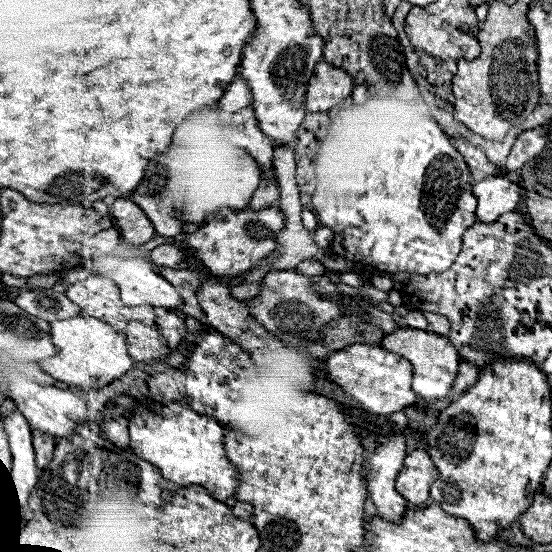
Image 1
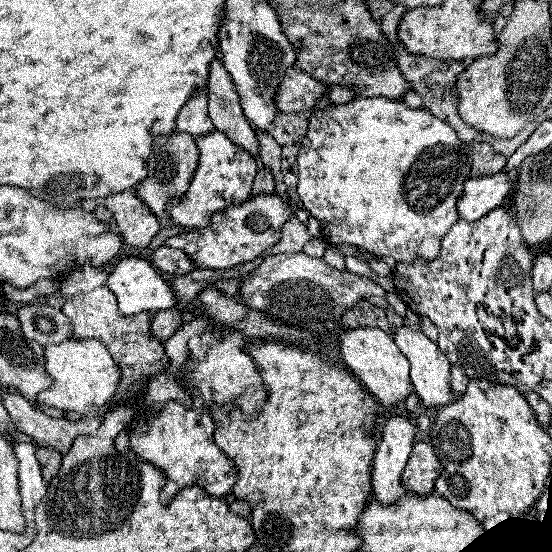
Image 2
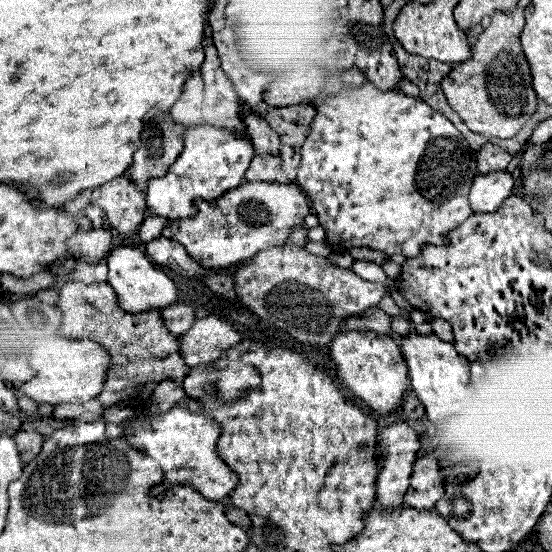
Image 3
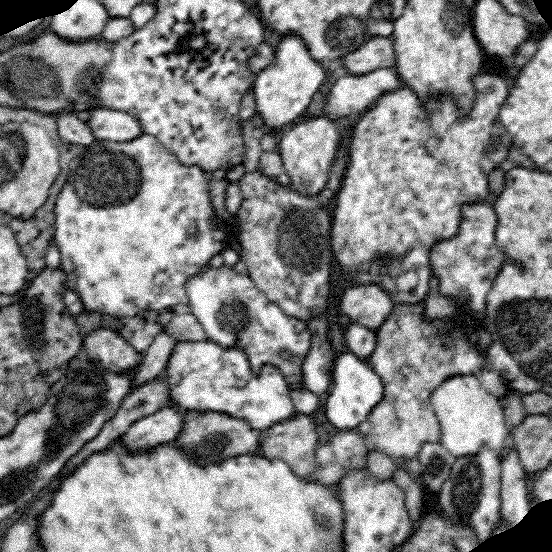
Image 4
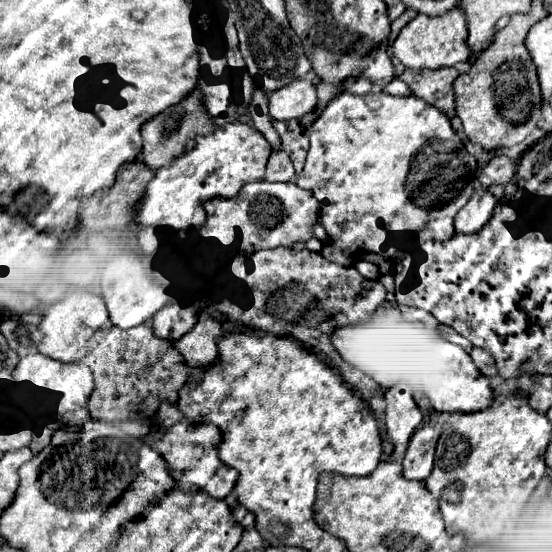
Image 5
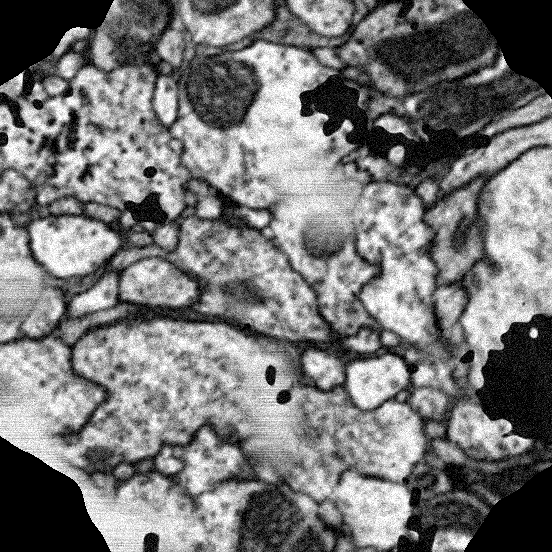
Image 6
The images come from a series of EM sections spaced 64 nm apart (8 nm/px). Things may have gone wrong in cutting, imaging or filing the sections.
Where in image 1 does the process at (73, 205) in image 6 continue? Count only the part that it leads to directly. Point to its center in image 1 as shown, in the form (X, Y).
(467, 374)

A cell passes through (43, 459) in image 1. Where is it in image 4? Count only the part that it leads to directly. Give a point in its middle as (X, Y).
(538, 402)

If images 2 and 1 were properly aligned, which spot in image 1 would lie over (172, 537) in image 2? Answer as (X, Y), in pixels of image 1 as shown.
(174, 536)

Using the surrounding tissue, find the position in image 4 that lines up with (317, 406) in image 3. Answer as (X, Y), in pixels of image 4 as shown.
(367, 177)

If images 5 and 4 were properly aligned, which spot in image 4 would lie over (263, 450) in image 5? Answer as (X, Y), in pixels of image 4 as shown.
(433, 197)

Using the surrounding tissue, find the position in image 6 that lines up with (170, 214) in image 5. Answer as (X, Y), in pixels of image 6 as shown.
(391, 309)

